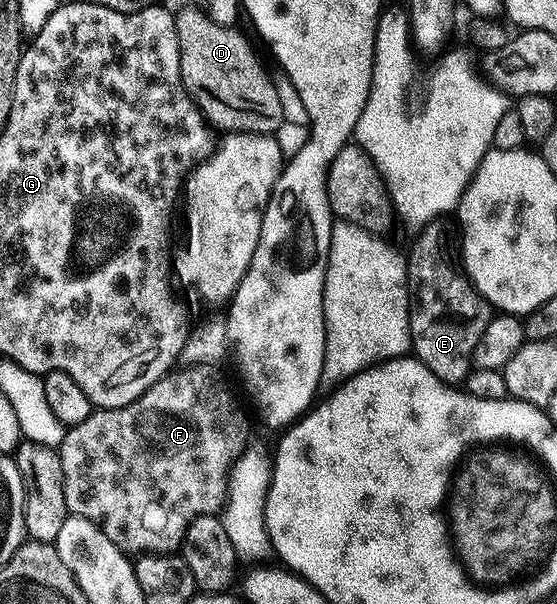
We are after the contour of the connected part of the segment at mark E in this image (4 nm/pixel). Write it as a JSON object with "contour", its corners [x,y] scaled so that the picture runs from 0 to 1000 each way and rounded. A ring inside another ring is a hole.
{"contour":[[[774,369],[749,387],[750,392],[736,406],[736,419],[729,427],[729,470],[736,482],[736,576],[741,589],[776,614],[803,637],[820,639],[835,632],[851,603],[855,568],[862,568],[862,555],[869,555],[869,541],[876,541],[883,523],[883,508],[871,498],[851,472],[837,460],[835,450],[813,445],[799,432],[801,419],[794,411],[801,406],[801,392],[794,387],[792,371]]]}

